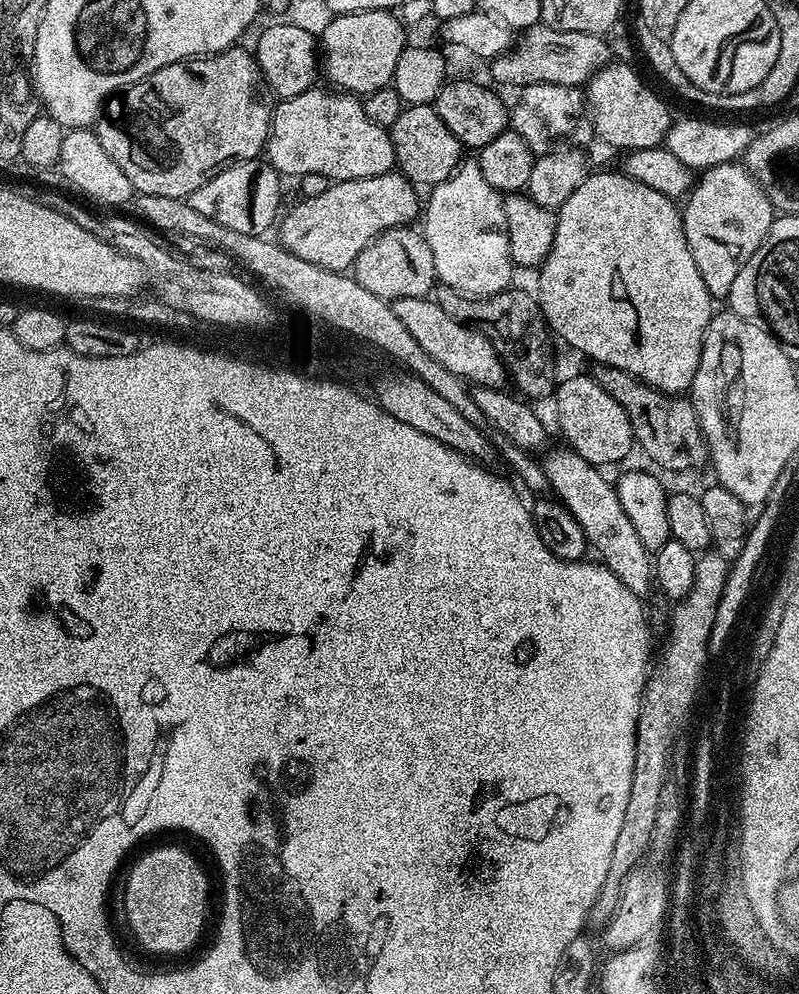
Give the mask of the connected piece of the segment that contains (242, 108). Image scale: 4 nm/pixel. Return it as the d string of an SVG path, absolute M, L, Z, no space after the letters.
M233 46L227 48L225 52L213 52L210 56L201 56L191 60L183 60L182 62L174 62L170 66L162 66L154 74L150 74L144 80L131 85L123 93L124 109L120 112L120 117L116 121L97 119L94 125L94 131L98 142L102 142L106 154L110 154L110 158L114 158L114 162L118 162L118 166L122 166L122 174L126 174L126 178L130 178L133 189L140 194L158 194L166 198L178 198L179 200L191 196L194 190L198 190L198 186L202 186L206 182L210 182L210 178L217 176L224 168L228 168L231 164L236 164L239 160L257 159L265 151L268 143L268 132L272 128L272 110L274 107L274 97L272 87L266 82L266 78L262 74L262 70L258 66L255 55L251 51L248 52L241 46Z

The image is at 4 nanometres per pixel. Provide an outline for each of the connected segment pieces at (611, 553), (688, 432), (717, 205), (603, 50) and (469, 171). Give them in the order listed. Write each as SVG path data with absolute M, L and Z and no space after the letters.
M561 446L553 453L542 458L545 476L555 497L574 514L578 526L582 526L584 537L594 549L604 565L614 573L635 596L644 598L654 588L654 556L642 546L634 525L622 510L622 502L618 498L613 481L603 476L597 465L586 462L571 448Z
M593 363L591 367L592 380L598 382L626 410L639 451L641 448L658 467L665 468L668 472L688 472L691 468L698 467L704 459L709 459L710 444L704 438L691 399L683 395L671 396L669 392L651 388L644 380L631 376L626 370L598 363Z
M740 162L719 164L703 169L704 176L695 181L682 204L686 246L694 254L694 266L706 282L706 290L713 301L727 301L730 286L738 278L738 270L762 246L774 219L770 198L762 186Z
M543 22L533 25L515 41L514 47L491 61L492 76L500 84L523 86L534 83L557 83L558 86L576 87L587 85L594 74L598 74L613 59L612 52L603 35L586 34L582 30L554 30L547 28Z
M465 159L450 178L440 184L431 185L429 192L432 193L426 196L426 203L422 208L422 231L434 258L437 281L443 287L452 288L473 298L493 296L506 291L513 283L514 265L510 254L504 196L494 186L490 186L490 182L486 182L486 174L482 174L479 159Z

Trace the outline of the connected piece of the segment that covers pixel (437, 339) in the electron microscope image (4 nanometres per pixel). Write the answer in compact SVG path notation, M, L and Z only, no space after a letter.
M402 298L395 301L392 308L394 314L398 314L406 328L414 334L414 339L422 349L435 361L440 362L446 370L463 378L469 385L503 389L509 383L510 373L504 367L504 360L498 350L494 350L492 341L487 340L483 332L450 318L450 314L446 314L446 310L442 310L442 306L436 303L435 299Z

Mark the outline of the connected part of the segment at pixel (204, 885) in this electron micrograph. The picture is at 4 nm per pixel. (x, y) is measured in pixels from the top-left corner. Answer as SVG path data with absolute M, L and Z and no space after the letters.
M172 844L150 849L128 872L124 916L129 930L148 952L176 956L194 947L208 920L208 876L203 866L186 849Z

